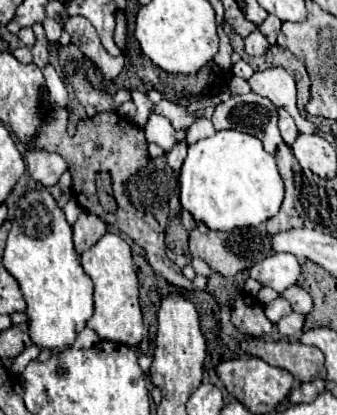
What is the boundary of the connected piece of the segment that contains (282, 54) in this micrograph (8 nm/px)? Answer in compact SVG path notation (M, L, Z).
M272 46L268 48L268 52L264 54L266 58L266 64L268 66L280 66L284 68L294 80L296 80L296 88L298 88L298 108L304 116L304 104L308 102L308 86L310 86L310 78L308 78L308 72L304 68L304 64L286 48L280 48L280 46Z

